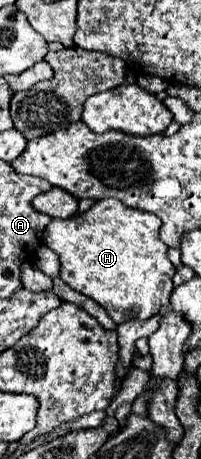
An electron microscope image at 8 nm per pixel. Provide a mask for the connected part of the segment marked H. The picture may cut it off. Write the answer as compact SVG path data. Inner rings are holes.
M115 199L97 201L85 215L75 215L71 219L53 219L43 233L43 243L59 255L61 279L75 291L97 301L109 317L119 325L131 319L149 319L159 311L169 307L169 297L173 293L173 273L175 267L167 259L167 245L159 239L161 221L153 213L123 207Z

